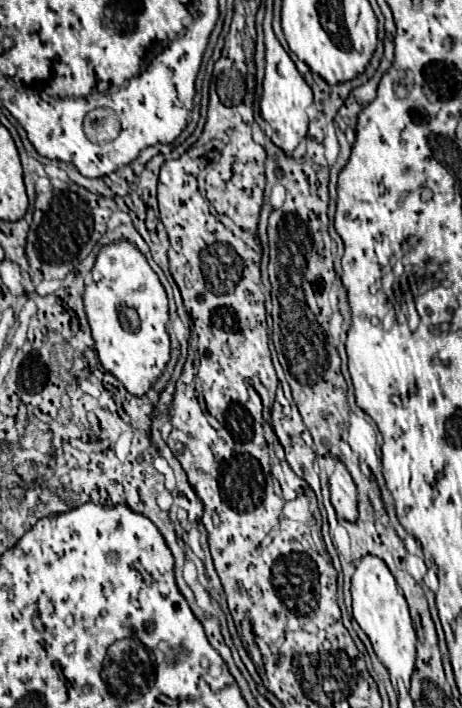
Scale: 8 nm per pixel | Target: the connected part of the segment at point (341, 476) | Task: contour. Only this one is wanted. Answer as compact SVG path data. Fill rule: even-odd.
M335 458L335 470L329 476L329 490L331 490L331 504L337 516L349 522L355 522L357 520L357 490L347 466L339 458Z

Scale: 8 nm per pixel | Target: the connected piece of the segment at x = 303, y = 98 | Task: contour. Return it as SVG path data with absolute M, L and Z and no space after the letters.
M267 16L263 22L263 30L265 30L265 78L263 78L263 96L261 96L261 104L259 104L259 112L261 118L273 128L273 136L271 140L285 150L287 154L291 154L297 144L305 138L307 134L307 108L313 102L313 92L309 88L309 84L301 78L297 66L293 64L293 60L289 58L289 54L283 50L281 42L275 38L273 28L271 28L271 18Z

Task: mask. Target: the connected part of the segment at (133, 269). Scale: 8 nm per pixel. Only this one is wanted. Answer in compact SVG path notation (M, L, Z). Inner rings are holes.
M127 240L107 244L99 250L91 278L91 284L87 284L83 292L83 304L99 360L131 394L141 396L151 388L169 362L169 336L165 330L169 320L167 294L145 256ZM119 306L131 306L137 310L141 318L137 332L131 334L121 328L117 318Z

